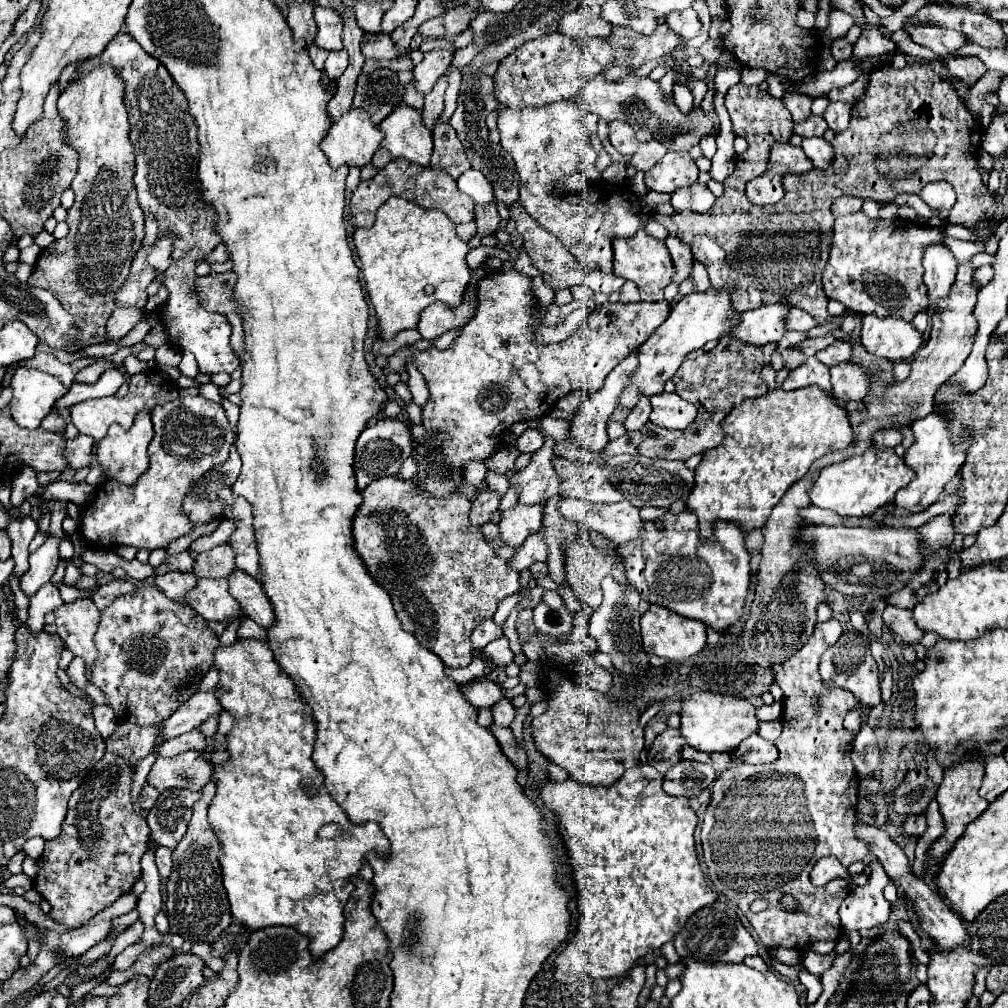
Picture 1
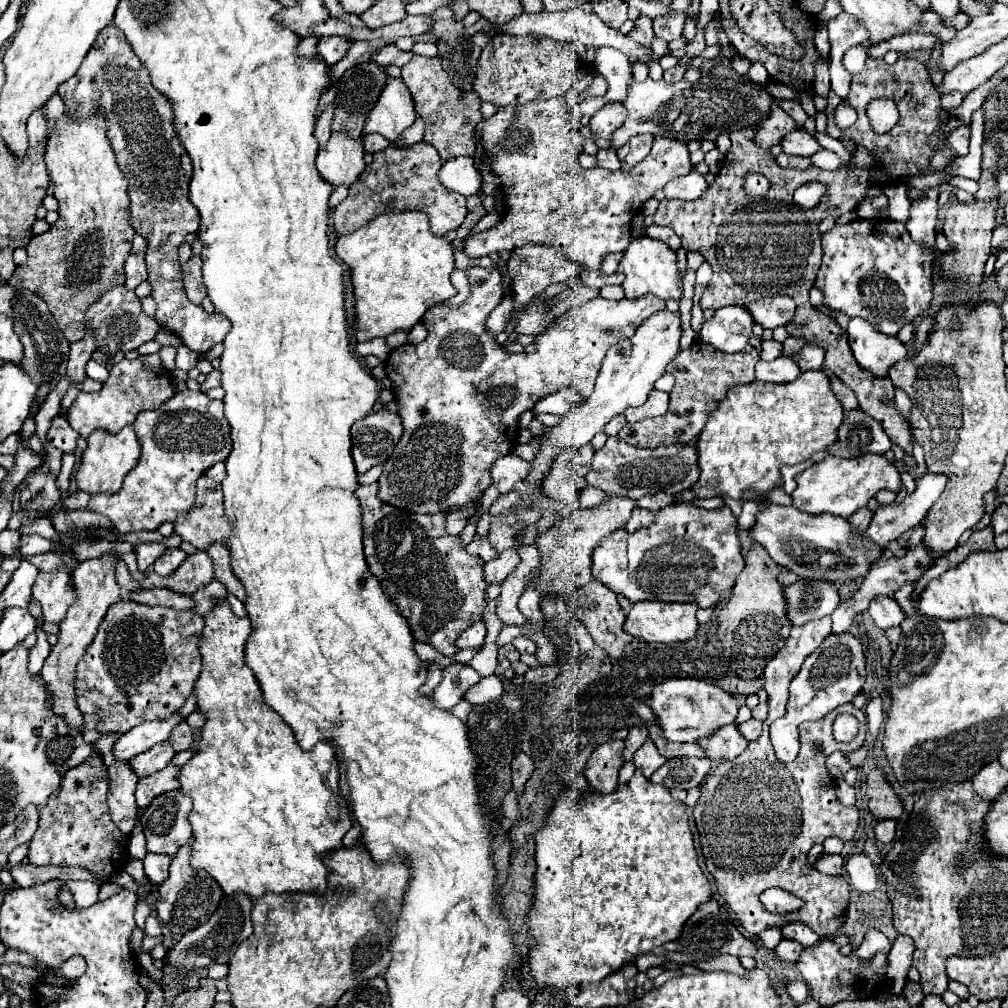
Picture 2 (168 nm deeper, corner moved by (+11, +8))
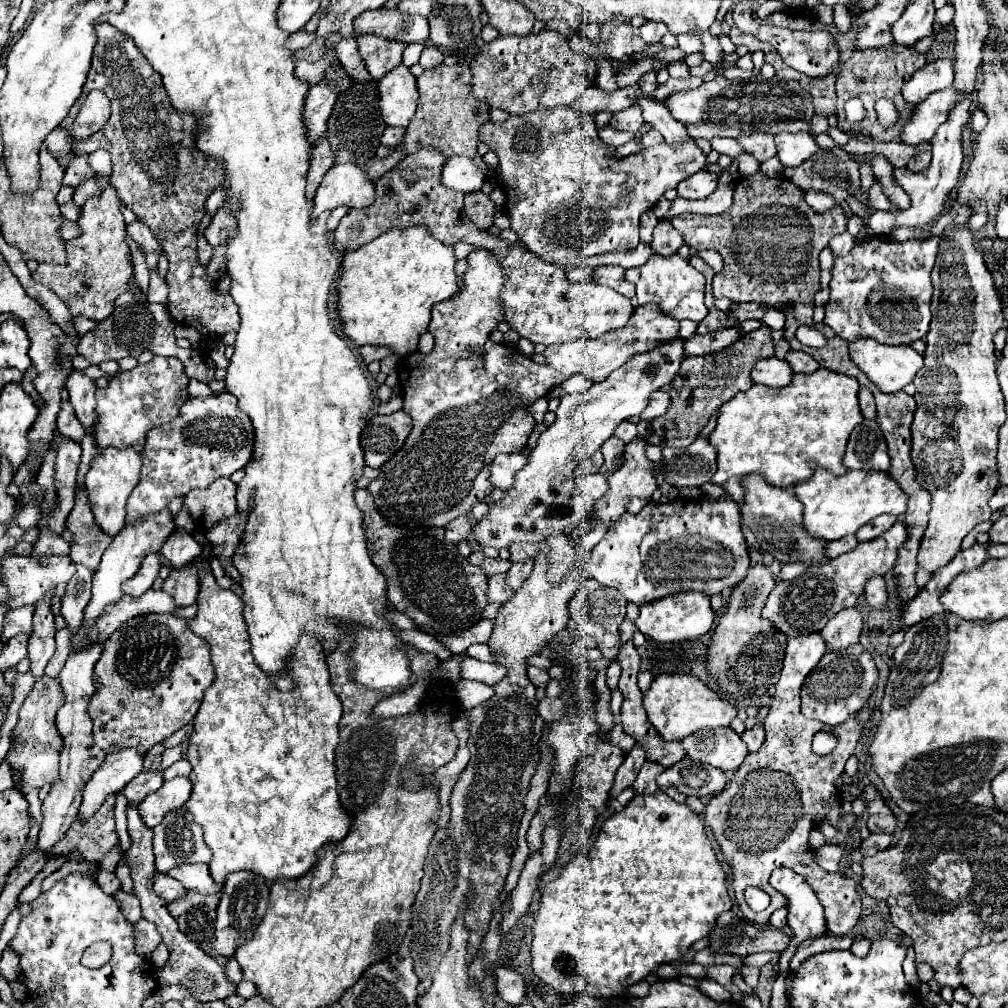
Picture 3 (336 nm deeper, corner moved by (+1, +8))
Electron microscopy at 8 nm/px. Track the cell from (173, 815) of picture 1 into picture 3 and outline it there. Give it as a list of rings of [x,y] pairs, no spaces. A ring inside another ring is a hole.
[[[185,808],[165,816],[153,834],[155,866],[161,874],[167,874],[177,864],[197,864],[211,860],[211,850],[203,842],[203,828],[195,824],[193,814]]]

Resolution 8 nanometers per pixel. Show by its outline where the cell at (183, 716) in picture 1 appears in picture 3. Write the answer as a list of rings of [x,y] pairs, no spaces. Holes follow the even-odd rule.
[[[125,748],[121,752],[109,754],[85,784],[77,820],[89,820],[97,812],[97,808],[101,808],[105,798],[121,792],[125,784],[141,772],[141,768],[143,758],[141,752],[135,748]]]

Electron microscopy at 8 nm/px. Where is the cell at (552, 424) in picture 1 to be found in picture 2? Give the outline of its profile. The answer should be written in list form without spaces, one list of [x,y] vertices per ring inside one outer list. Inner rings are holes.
[[[607,438],[605,446],[595,452],[591,470],[585,474],[585,480],[589,486],[601,488],[611,496],[639,500],[643,496],[653,496],[657,492],[679,494],[681,490],[693,486],[697,476],[699,476],[699,466],[697,466],[695,446],[673,444],[673,446],[659,446],[653,450],[641,450],[623,440]]]

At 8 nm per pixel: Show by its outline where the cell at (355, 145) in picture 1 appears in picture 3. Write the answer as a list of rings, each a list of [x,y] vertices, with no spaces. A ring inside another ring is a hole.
[[[335,164],[315,194],[311,220],[339,206],[367,208],[373,204],[373,194],[373,184],[365,178],[361,164]]]

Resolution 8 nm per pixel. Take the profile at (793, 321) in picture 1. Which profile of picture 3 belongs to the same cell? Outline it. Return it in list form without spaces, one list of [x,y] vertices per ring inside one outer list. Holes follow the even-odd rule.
[[[737,304],[733,306],[733,314],[737,320],[761,320],[763,312],[767,312],[767,306],[757,306],[757,304]]]

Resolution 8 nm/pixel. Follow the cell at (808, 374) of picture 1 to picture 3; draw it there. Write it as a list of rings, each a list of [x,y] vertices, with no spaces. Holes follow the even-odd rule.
[[[765,358],[765,360],[757,360],[755,368],[753,368],[753,382],[757,384],[765,384],[771,388],[783,388],[785,384],[791,382],[793,370],[785,360],[779,358]]]

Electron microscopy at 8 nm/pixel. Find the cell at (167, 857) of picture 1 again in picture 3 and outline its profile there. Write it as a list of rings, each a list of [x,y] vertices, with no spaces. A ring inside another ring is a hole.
[[[183,864],[173,868],[169,876],[179,880],[185,888],[201,892],[201,894],[219,894],[223,888],[223,884],[217,884],[211,878],[207,864]]]

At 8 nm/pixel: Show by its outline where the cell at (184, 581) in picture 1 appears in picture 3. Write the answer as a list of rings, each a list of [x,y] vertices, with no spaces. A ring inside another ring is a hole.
[[[175,530],[163,544],[161,554],[169,560],[173,568],[181,568],[201,554],[201,544],[185,530]]]

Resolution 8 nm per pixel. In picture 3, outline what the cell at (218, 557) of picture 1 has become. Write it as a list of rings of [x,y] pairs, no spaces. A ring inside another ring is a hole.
[[[197,562],[195,566],[185,566],[179,570],[173,570],[169,578],[163,582],[163,592],[169,592],[173,596],[177,606],[191,606],[197,602],[199,594],[199,578],[197,572],[209,562]]]

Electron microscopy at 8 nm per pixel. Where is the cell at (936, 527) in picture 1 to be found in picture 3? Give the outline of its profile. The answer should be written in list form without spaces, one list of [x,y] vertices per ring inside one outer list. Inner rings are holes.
[[[845,608],[843,612],[837,612],[829,624],[821,630],[821,636],[827,644],[827,650],[835,652],[841,648],[849,648],[859,642],[861,634],[861,614],[855,608]]]

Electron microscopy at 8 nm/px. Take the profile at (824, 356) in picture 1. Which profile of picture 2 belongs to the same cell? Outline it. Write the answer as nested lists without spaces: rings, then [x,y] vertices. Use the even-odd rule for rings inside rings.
[[[805,344],[801,352],[793,354],[793,360],[803,372],[819,370],[823,364],[823,348],[819,348],[819,344]]]

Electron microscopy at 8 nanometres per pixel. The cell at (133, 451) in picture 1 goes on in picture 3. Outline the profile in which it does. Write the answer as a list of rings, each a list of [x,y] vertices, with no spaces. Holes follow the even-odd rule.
[[[105,448],[103,454],[93,460],[93,466],[85,476],[85,486],[89,490],[89,504],[91,504],[95,524],[111,538],[125,524],[125,502],[131,490],[139,482],[139,470],[141,470],[141,456],[133,448],[127,450]]]

